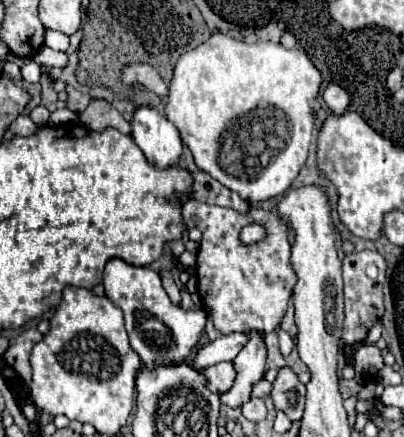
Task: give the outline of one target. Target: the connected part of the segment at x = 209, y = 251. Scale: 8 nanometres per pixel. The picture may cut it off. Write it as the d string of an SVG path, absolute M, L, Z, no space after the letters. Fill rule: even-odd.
M188 201L182 207L182 219L186 227L198 227L202 231L202 243L198 251L198 265L196 265L196 277L198 277L198 295L204 303L204 309L208 317L214 321L214 327L220 333L234 333L234 331L248 331L254 327L256 331L270 333L278 329L278 323L284 317L284 311L288 307L288 299L294 287L294 269L290 267L290 243L288 243L288 227L278 219L276 213L268 213L260 207L254 207L246 215L238 215L234 209L208 205L200 201ZM250 223L260 223L266 229L266 237L254 245L246 245L240 241L242 227Z

